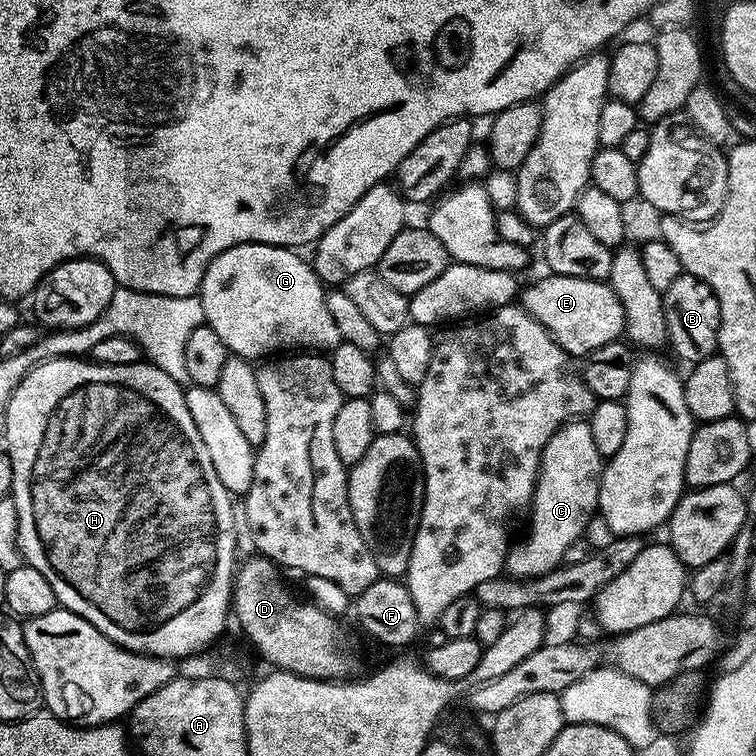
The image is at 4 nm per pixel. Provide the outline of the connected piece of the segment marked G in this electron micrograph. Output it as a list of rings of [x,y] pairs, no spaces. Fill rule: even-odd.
[[[239,244],[208,263],[198,293],[204,323],[226,342],[231,355],[256,362],[285,350],[331,350],[341,343],[338,326],[334,326],[334,318],[330,318],[325,285],[311,263],[300,255],[299,251],[280,248],[276,244]]]

